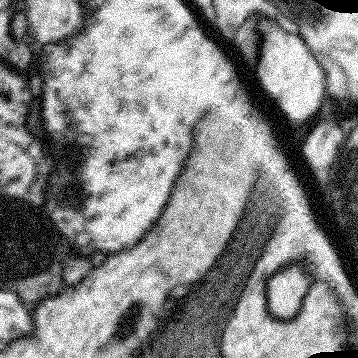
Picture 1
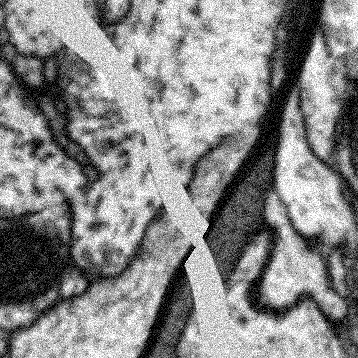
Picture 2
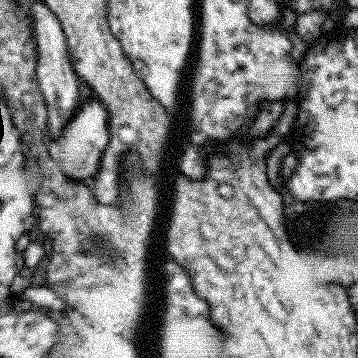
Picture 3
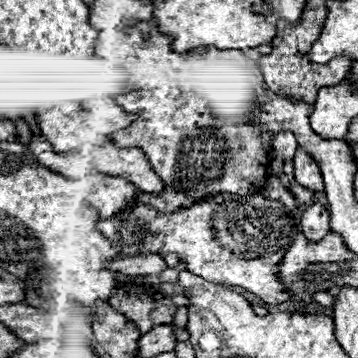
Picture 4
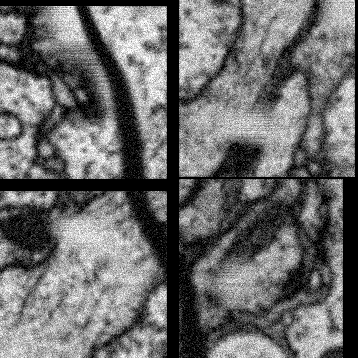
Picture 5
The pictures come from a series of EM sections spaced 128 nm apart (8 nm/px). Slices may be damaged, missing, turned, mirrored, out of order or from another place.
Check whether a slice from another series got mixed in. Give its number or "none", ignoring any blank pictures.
4

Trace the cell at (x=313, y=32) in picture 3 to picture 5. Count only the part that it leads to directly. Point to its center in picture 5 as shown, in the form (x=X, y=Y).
(x=10, y=27)

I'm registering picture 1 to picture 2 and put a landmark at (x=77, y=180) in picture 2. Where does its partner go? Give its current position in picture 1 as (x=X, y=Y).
(x=44, y=158)

